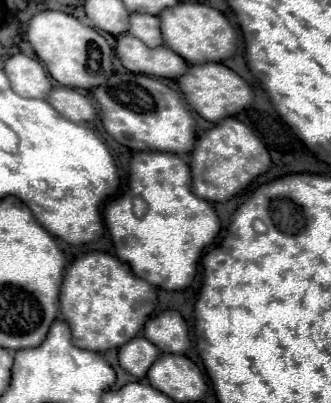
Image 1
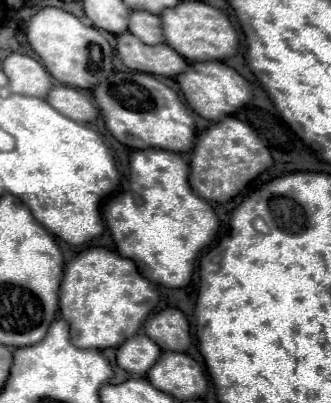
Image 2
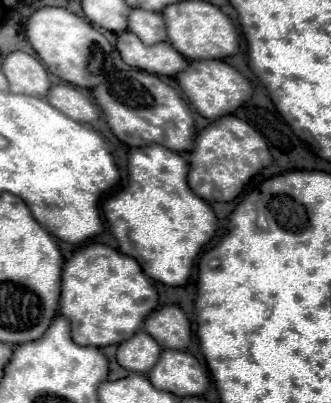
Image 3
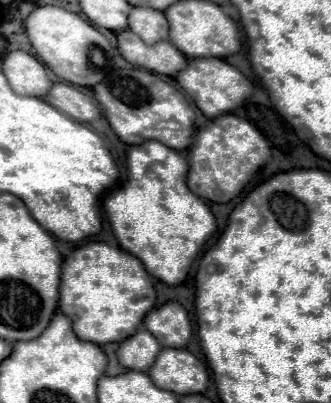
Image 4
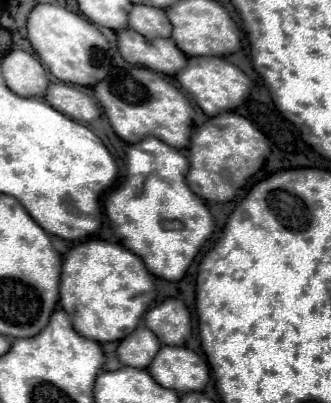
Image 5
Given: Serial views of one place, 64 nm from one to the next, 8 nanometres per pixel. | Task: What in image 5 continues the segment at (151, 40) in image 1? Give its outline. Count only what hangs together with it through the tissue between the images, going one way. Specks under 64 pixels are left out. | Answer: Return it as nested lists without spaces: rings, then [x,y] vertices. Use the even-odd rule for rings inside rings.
[[[136,4],[132,8],[130,18],[128,18],[128,26],[148,40],[170,38],[170,30],[172,30],[164,10],[148,8],[148,6],[140,6],[140,4]]]

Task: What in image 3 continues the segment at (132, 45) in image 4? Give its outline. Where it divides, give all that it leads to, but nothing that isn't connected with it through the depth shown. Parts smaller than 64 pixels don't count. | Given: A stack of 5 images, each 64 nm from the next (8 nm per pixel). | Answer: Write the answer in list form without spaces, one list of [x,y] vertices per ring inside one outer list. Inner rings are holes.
[[[124,30],[118,34],[116,44],[122,60],[138,70],[146,70],[150,74],[158,76],[176,76],[188,66],[188,60],[180,56],[168,42],[160,42],[154,46],[146,46],[140,42],[136,34],[130,30]]]

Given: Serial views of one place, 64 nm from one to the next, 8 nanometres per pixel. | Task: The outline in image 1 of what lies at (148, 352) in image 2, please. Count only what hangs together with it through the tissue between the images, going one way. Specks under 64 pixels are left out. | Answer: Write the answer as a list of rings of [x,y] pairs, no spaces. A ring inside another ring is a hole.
[[[136,336],[128,344],[120,346],[118,360],[128,374],[132,374],[134,378],[144,378],[148,368],[156,362],[158,354],[158,348],[150,340],[146,340],[144,336]]]

